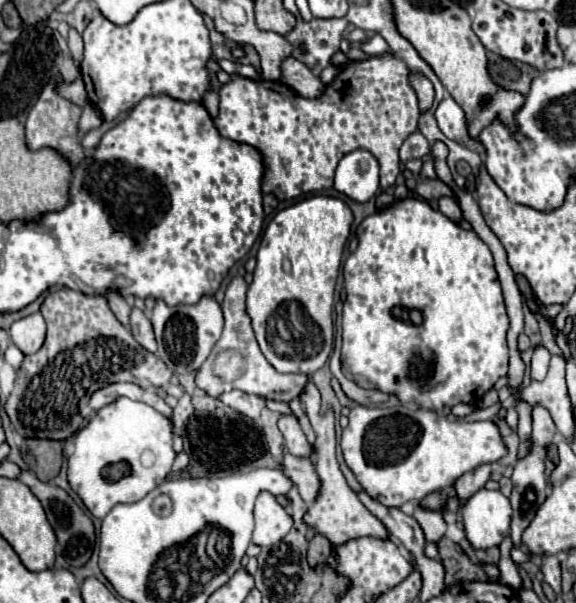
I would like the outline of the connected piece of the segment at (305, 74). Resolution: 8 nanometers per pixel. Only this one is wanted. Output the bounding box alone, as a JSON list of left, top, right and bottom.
[280,56,324,98]

